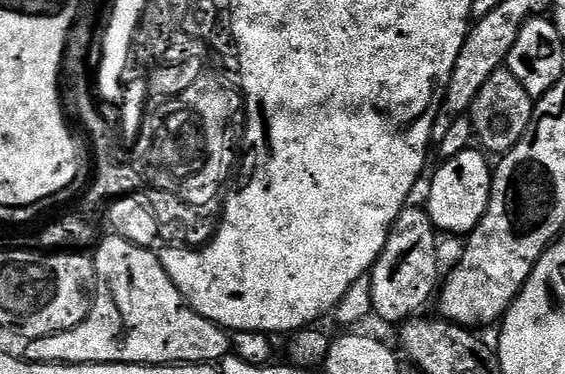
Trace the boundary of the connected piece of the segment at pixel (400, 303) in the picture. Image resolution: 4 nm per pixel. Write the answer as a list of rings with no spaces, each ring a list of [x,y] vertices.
[[[408,205],[397,216],[387,235],[387,243],[381,256],[369,271],[372,284],[372,308],[374,317],[392,324],[402,324],[414,318],[427,301],[432,301],[441,282],[439,274],[439,250],[435,247],[437,231],[427,215],[426,209],[419,210]]]

